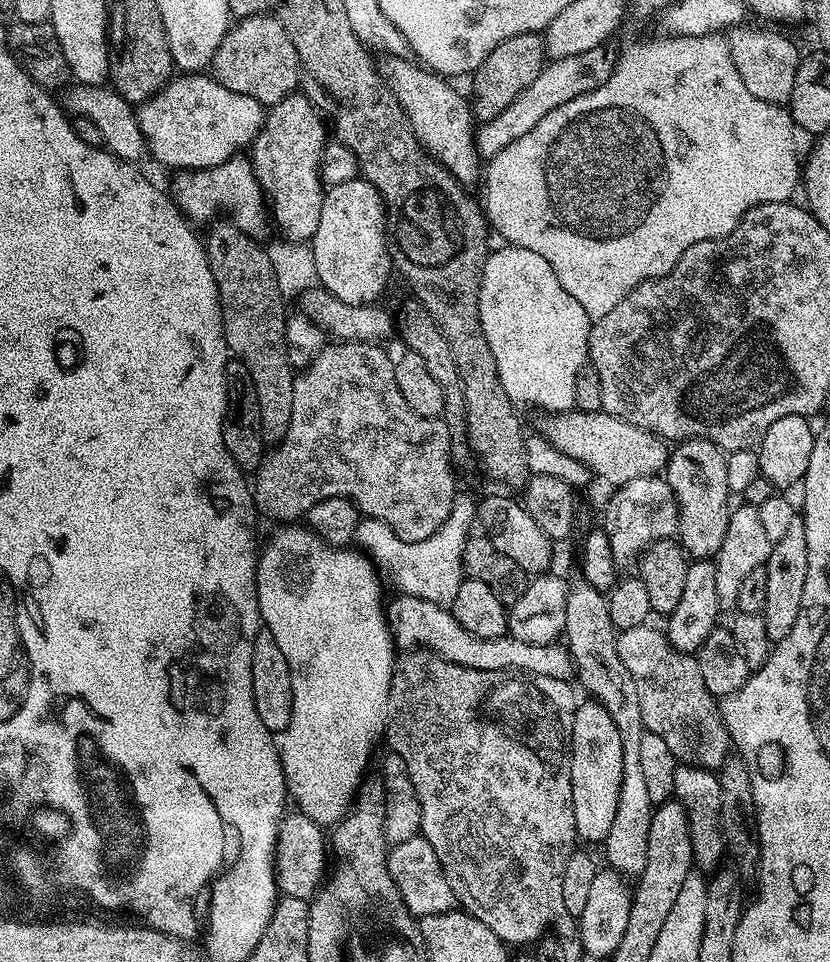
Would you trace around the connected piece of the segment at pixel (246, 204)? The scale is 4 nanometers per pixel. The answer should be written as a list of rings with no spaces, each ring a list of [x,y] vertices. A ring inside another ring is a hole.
[[[237,154],[213,168],[193,168],[181,171],[177,176],[180,177],[176,180],[174,204],[187,219],[189,216],[192,220],[212,222],[223,214],[253,238],[263,237],[263,232],[270,228],[266,197],[256,181],[256,172],[247,155]]]

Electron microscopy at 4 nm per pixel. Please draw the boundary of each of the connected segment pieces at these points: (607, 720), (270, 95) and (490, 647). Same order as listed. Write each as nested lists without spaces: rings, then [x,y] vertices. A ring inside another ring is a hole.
[[[577,703],[572,731],[570,782],[574,802],[576,835],[588,844],[603,845],[618,810],[618,790],[622,790],[622,738],[614,726],[614,718],[601,704]]]
[[[261,14],[237,19],[221,38],[210,65],[214,79],[226,86],[226,90],[254,98],[265,106],[281,104],[297,91],[296,83],[302,80],[300,59],[294,50],[294,42],[290,42],[287,28],[279,19],[271,20],[270,17]]]
[[[397,595],[397,600],[387,605],[388,628],[392,632],[392,643],[400,650],[434,651],[447,661],[476,670],[498,670],[529,672],[535,676],[571,681],[575,666],[565,645],[532,644],[522,642],[507,634],[496,639],[480,638],[461,626],[451,609],[440,607],[428,600],[408,595]]]

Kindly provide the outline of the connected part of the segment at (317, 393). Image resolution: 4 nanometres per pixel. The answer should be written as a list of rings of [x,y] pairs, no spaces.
[[[332,342],[320,349],[315,356],[312,357],[310,363],[303,365],[304,372],[295,377],[292,382],[294,390],[294,414],[290,414],[290,422],[286,434],[261,459],[260,467],[255,469],[256,484],[252,488],[252,503],[255,511],[261,517],[269,516],[272,520],[280,520],[276,522],[296,522],[301,519],[311,507],[323,499],[328,498],[344,498],[352,501],[361,517],[370,519],[381,519],[394,530],[394,534],[398,538],[404,539],[406,542],[422,542],[434,534],[436,530],[442,526],[442,522],[450,516],[450,510],[454,504],[454,498],[458,493],[456,486],[457,473],[454,471],[452,462],[452,439],[448,433],[448,427],[444,424],[443,419],[434,417],[422,417],[416,414],[410,408],[408,402],[402,396],[401,390],[398,388],[398,382],[395,381],[395,368],[393,357],[390,358],[383,352],[381,345],[376,342]]]

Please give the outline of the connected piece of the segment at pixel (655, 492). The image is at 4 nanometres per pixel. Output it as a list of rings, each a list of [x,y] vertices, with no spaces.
[[[663,475],[643,476],[619,485],[604,508],[602,527],[608,535],[610,550],[614,550],[617,565],[624,566],[637,559],[652,544],[677,535],[680,527],[680,508]]]

